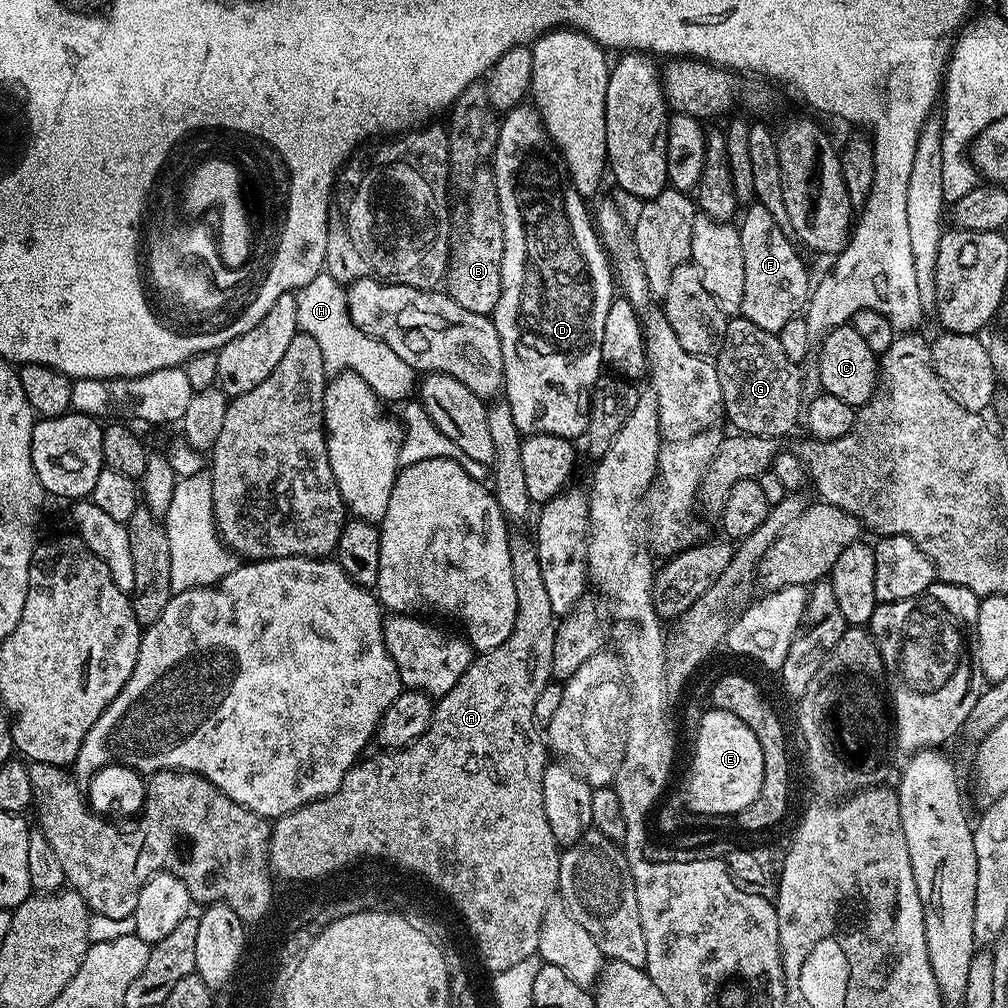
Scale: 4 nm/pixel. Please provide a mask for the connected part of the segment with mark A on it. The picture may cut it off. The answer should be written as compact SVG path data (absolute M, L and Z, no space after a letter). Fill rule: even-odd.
M514 534L509 537L508 545L510 546L510 562L514 570L514 594L518 602L516 621L510 638L506 638L502 646L494 646L494 650L479 653L473 659L471 666L462 674L462 678L454 682L454 690L450 690L435 701L430 726L415 742L404 748L382 750L370 761L359 761L353 764L352 769L342 778L342 786L338 786L334 794L323 796L320 800L310 802L298 810L287 812L285 816L279 817L272 824L272 840L268 843L269 862L274 862L281 872L289 876L316 876L317 873L336 868L336 865L344 864L344 861L352 860L353 857L363 853L392 857L392 860L401 861L403 865L420 868L420 872L428 872L428 876L432 876L436 884L444 884L444 888L448 888L448 892L452 892L452 896L460 900L460 907L464 908L464 912L468 912L468 919L472 920L472 928L476 929L476 935L482 942L478 947L478 960L481 960L492 974L506 970L506 966L515 966L516 963L537 955L540 927L545 914L548 913L549 904L553 903L558 892L558 866L562 851L561 845L557 844L554 838L554 830L550 830L550 822L546 822L546 806L542 802L542 778L550 763L550 752L546 747L546 740L541 729L540 732L536 729L536 703L539 702L548 680L553 679L552 655L558 617L554 614L554 610L550 610L550 597L546 595L546 582L542 582L542 570L538 566L538 554L533 537ZM394 766L398 768L396 774L400 776L412 770L420 770L420 776L422 774L426 776L428 790L424 792L424 796L420 796L420 802L418 798L416 802L408 802L408 798L404 798L406 802L396 802L396 800L390 802L390 774L394 776Z

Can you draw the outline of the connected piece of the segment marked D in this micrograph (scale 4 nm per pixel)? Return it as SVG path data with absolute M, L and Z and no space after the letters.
M525 102L503 113L499 121L498 142L496 150L492 154L490 167L496 176L498 186L498 202L502 214L502 226L504 227L504 253L502 254L502 294L498 298L498 306L491 314L494 326L500 335L502 342L502 362L504 363L503 395L510 406L510 414L514 414L514 426L524 436L537 436L538 434L550 434L565 438L583 437L588 428L588 411L592 401L592 391L596 380L602 375L602 329L606 323L606 313L610 311L614 299L614 271L609 257L606 255L604 245L600 243L600 237L596 230L590 208L587 208L585 197L578 194L578 190L572 184L568 176L568 168L557 150L556 144L548 137L544 123L540 121L540 113L531 103Z

